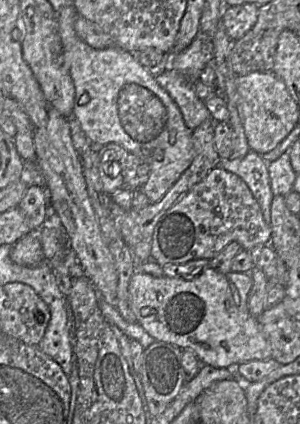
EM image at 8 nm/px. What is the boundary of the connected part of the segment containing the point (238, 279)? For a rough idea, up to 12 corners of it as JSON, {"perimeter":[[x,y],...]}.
{"perimeter":[[136,271],[128,291],[155,340],[235,368],[271,358],[249,273]]}

